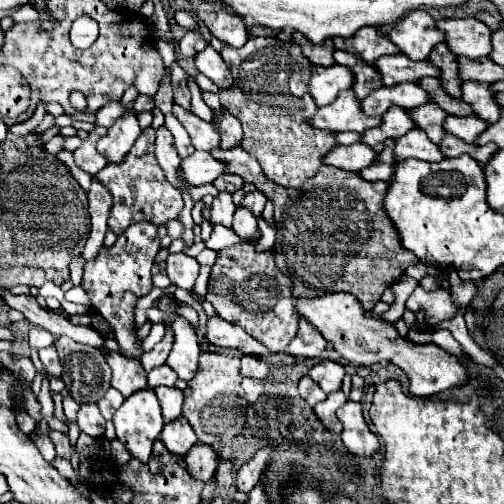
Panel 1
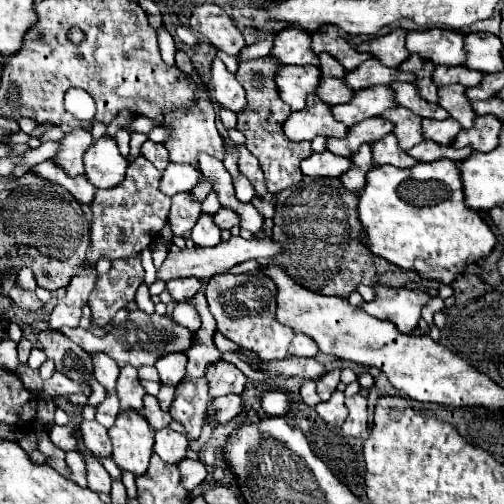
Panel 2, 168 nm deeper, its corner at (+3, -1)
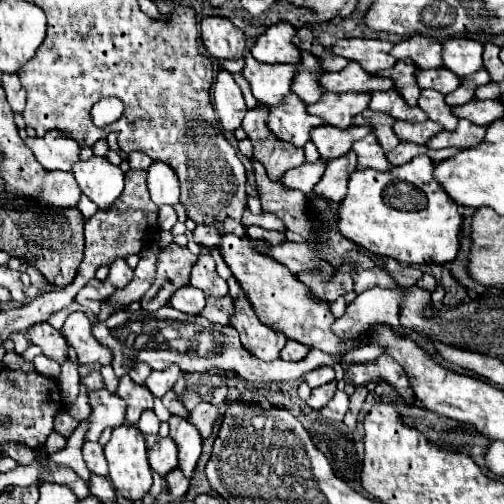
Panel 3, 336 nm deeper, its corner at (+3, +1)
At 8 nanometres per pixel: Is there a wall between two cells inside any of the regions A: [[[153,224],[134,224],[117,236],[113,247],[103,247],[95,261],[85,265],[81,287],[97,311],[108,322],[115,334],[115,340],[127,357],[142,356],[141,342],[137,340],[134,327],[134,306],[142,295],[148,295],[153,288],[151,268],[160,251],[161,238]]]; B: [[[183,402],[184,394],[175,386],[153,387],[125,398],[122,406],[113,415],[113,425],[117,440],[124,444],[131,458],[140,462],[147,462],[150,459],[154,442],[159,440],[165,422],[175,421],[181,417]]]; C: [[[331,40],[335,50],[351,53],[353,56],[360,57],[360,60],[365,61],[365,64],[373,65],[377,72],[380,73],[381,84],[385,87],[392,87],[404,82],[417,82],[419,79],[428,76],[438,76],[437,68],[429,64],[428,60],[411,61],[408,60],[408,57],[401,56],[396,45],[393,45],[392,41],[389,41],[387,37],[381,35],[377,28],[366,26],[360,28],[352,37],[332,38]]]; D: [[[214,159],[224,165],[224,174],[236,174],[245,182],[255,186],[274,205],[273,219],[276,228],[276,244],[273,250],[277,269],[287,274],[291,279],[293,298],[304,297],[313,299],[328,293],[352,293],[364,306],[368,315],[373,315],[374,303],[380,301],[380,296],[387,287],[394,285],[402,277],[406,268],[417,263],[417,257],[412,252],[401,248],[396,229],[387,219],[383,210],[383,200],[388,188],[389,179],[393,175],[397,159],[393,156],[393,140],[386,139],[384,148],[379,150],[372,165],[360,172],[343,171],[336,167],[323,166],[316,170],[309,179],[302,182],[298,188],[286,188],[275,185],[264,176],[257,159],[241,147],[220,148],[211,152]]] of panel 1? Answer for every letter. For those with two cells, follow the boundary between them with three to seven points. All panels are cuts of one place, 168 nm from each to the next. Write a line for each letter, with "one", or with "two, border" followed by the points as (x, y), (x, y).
A: one
B: two, border (151, 388), (159, 403), (161, 417), (164, 422)
C: two, border (398, 51), (394, 54), (380, 56), (373, 64)
D: two, border (358, 172), (366, 180), (388, 182)

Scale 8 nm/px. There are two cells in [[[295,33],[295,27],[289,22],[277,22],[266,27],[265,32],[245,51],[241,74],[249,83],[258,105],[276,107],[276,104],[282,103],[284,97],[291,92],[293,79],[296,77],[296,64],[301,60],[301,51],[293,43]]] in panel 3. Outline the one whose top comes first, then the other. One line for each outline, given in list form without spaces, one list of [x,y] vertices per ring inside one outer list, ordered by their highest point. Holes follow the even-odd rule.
[[[280,21],[266,27],[254,44],[249,46],[250,54],[262,64],[294,64],[300,63],[301,51],[293,43],[296,29],[287,21]]]
[[[248,49],[244,53],[241,74],[249,83],[258,105],[276,107],[291,92],[293,79],[296,77],[296,65],[262,64],[253,58]]]

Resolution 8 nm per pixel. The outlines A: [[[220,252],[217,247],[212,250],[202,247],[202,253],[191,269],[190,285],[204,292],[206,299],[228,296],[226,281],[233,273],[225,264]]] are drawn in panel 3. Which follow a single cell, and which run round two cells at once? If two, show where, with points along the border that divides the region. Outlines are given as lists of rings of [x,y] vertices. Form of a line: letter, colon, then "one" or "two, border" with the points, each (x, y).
A: two, border (211, 250), (210, 255), (215, 263), (214, 269), (225, 281)

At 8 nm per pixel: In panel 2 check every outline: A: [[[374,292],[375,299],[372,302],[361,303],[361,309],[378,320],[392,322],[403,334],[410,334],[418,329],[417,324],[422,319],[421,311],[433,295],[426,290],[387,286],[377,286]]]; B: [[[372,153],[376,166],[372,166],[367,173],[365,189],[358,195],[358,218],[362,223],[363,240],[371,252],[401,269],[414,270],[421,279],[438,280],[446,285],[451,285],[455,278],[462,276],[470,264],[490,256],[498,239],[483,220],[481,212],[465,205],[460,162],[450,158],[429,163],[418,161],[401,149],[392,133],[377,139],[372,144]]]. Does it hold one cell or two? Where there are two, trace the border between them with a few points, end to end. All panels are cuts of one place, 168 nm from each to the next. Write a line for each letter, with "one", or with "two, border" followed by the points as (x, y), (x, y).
A: one
B: two, border (418, 163), (409, 167), (399, 167), (390, 164), (376, 165)

